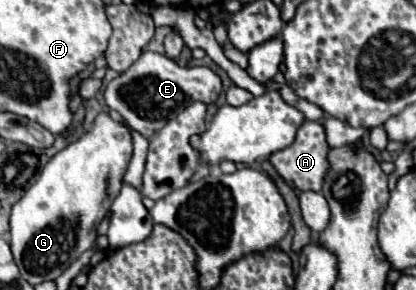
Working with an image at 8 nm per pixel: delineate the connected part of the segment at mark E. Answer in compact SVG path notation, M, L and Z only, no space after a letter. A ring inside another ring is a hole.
M142 52L140 58L120 76L110 80L104 88L104 100L110 110L116 110L132 130L140 132L144 138L152 138L168 120L176 118L178 112L190 102L216 102L222 90L220 78L204 66L178 66L174 60L156 54Z

